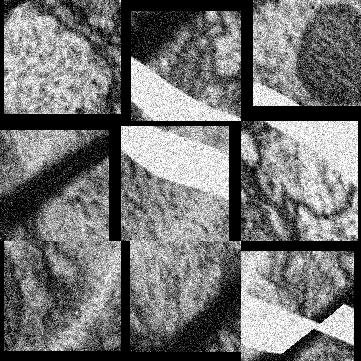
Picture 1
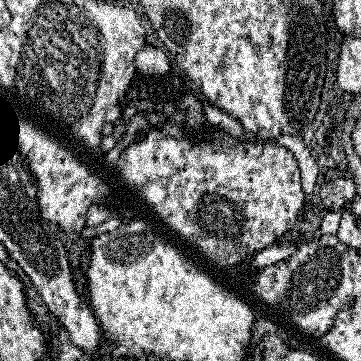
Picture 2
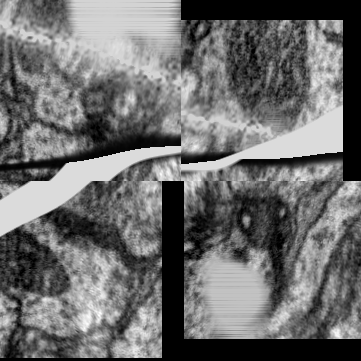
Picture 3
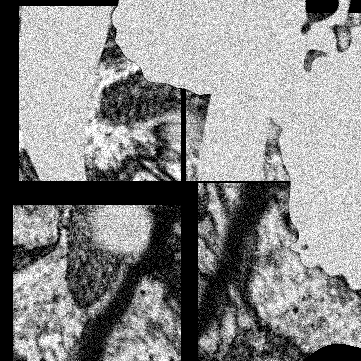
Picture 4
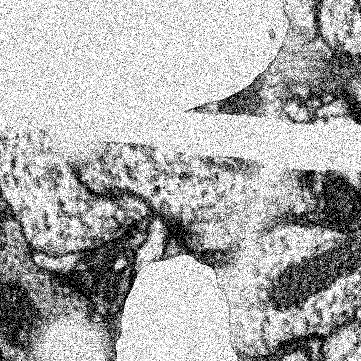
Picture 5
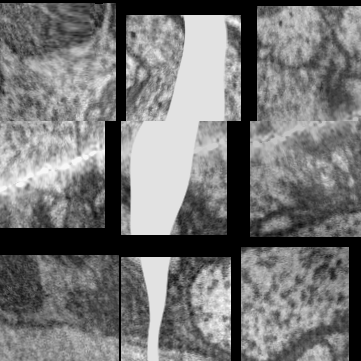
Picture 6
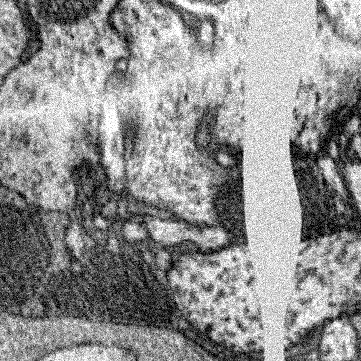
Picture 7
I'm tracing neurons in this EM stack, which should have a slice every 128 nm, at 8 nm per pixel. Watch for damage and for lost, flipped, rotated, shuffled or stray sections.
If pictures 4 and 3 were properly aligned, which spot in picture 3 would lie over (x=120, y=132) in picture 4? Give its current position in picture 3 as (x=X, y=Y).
(x=44, y=304)

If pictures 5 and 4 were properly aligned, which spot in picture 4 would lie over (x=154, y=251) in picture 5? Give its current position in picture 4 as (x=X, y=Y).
(x=284, y=210)

